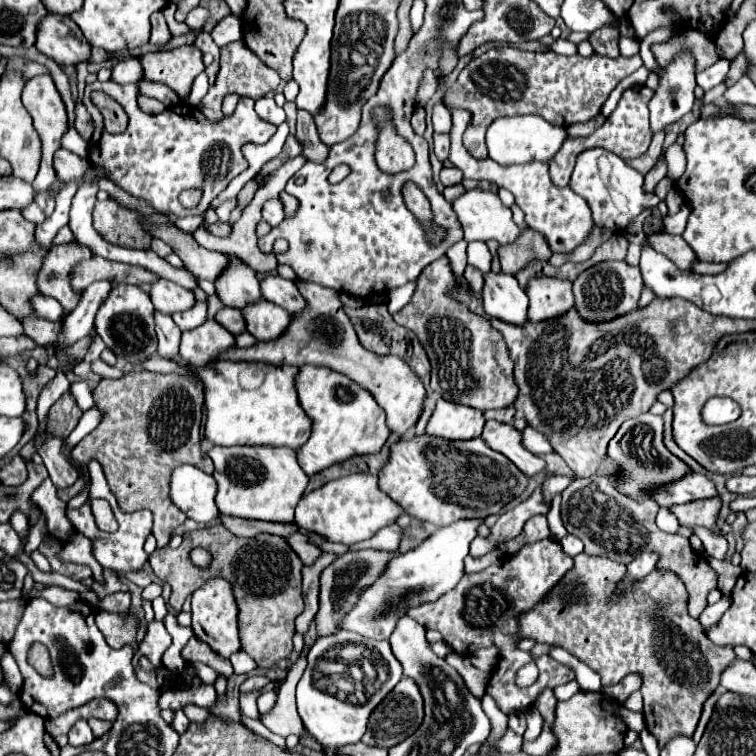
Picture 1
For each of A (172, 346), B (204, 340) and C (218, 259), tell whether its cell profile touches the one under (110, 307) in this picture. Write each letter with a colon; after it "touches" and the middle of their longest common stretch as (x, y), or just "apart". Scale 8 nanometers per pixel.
A: touches (155, 331)
B: apart
C: apart

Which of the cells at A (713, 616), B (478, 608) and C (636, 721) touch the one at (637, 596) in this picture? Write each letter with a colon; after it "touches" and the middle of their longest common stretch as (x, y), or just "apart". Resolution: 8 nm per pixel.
A: touches (701, 625)
B: touches (541, 600)
C: touches (644, 719)

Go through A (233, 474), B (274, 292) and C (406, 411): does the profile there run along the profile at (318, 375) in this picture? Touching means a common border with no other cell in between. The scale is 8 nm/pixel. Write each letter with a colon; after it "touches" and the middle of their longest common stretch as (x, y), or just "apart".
A: touches (299, 464)
B: apart
C: touches (358, 386)

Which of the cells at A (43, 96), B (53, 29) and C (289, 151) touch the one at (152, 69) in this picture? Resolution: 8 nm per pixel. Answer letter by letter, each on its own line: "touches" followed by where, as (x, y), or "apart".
A: apart
B: apart
C: apart

